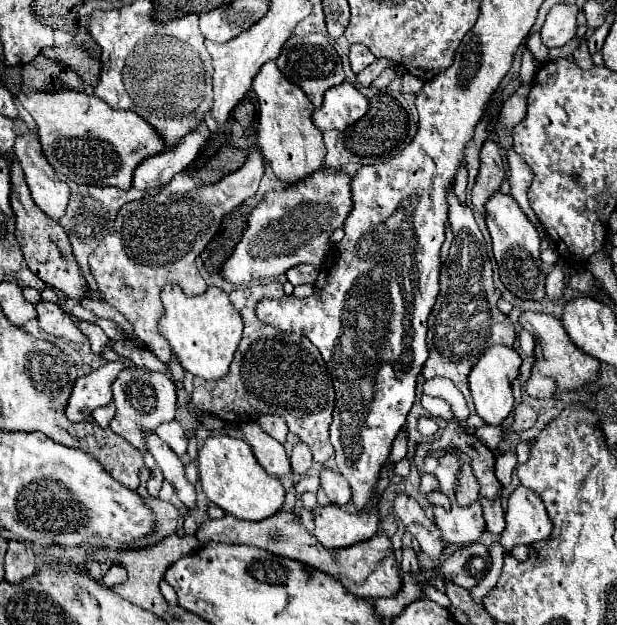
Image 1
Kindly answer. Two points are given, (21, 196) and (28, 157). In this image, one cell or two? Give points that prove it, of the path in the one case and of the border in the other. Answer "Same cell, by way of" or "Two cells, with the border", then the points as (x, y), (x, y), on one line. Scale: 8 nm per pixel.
Two cells, with the border (13, 158), (16, 158), (19, 164), (21, 164), (25, 180), (29, 185), (29, 190), (37, 206), (49, 218), (60, 221)

